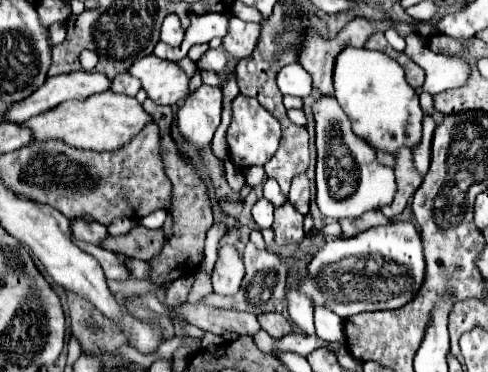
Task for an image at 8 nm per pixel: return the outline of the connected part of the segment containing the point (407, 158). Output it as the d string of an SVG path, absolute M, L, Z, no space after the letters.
M399 150L397 158L397 168L395 168L395 176L397 176L397 194L393 198L393 202L389 206L383 206L381 212L387 218L395 218L397 214L401 214L405 210L405 206L409 204L411 196L415 194L415 190L421 186L423 178L417 172L415 164L413 164L413 154L411 150Z

